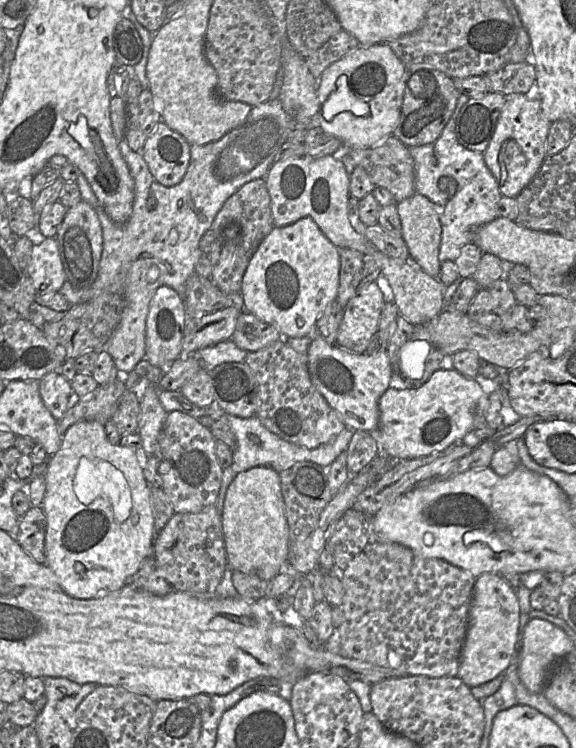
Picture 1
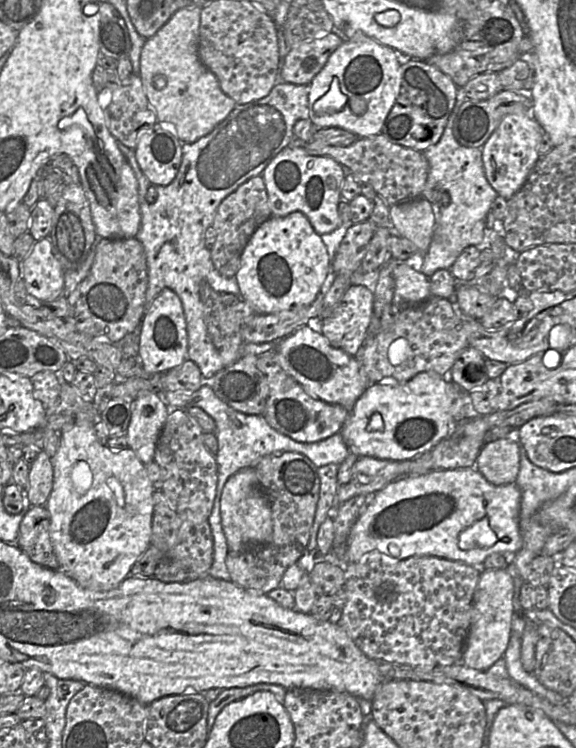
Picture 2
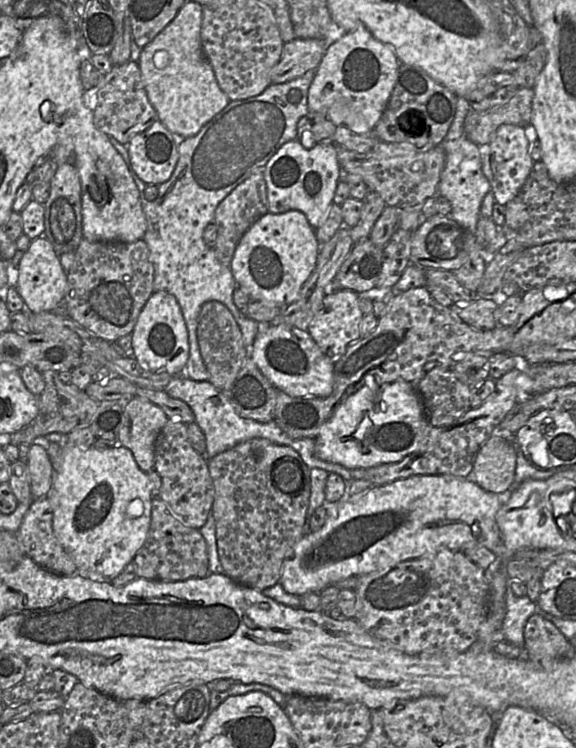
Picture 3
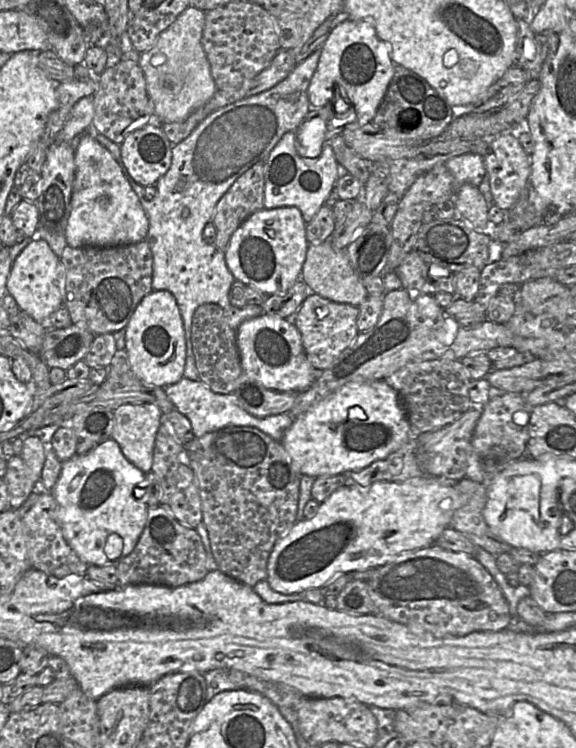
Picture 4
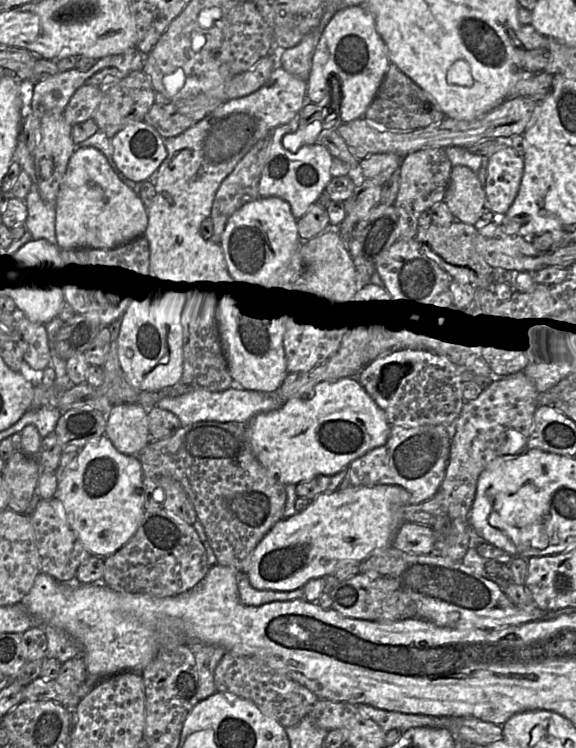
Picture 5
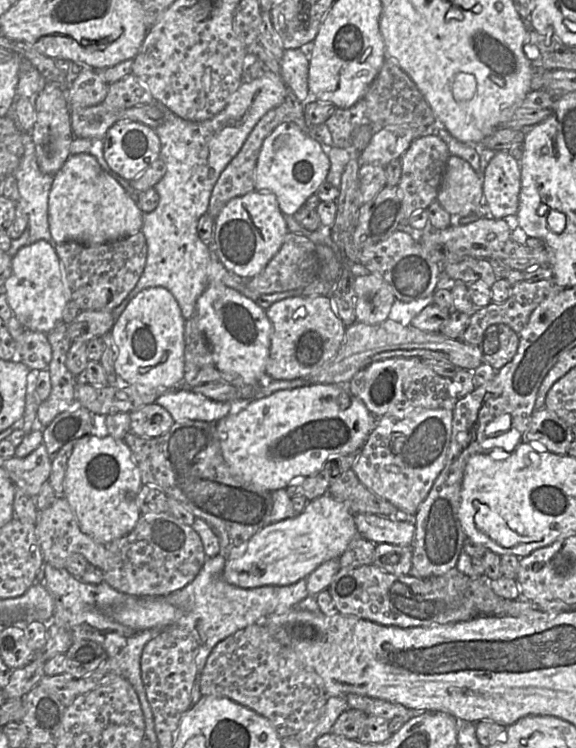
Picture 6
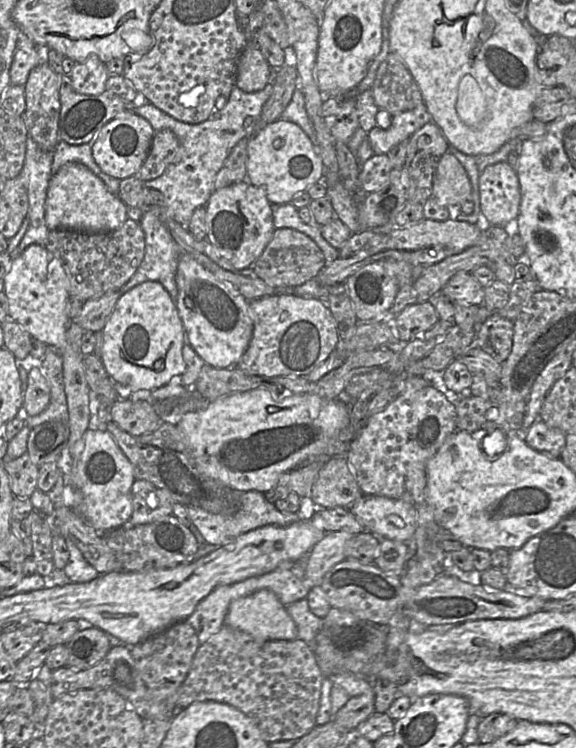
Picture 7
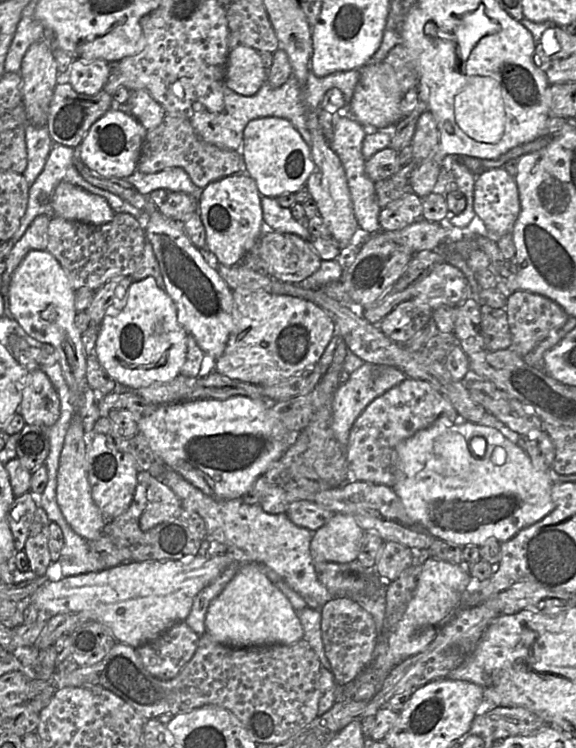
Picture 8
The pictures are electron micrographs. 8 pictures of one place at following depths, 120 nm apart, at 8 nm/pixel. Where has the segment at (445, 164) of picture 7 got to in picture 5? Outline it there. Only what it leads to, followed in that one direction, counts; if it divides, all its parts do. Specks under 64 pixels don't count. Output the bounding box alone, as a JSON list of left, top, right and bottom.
[443,166,485,226]

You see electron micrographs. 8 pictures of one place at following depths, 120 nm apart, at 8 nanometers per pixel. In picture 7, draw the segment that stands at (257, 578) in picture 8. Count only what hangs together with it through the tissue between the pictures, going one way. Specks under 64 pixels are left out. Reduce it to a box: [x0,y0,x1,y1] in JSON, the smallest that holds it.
[225,589,298,640]

